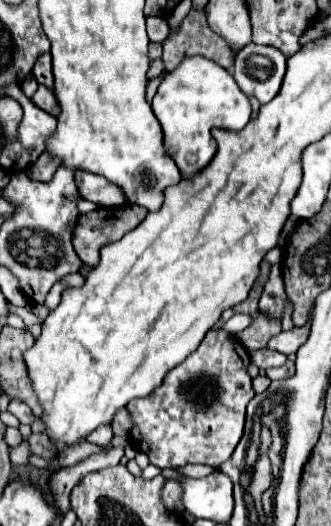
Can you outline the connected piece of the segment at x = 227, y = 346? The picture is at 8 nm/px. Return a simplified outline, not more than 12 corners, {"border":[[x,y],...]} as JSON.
{"border":[[211,329],[127,405],[159,469],[219,469],[255,395],[249,353]]}

